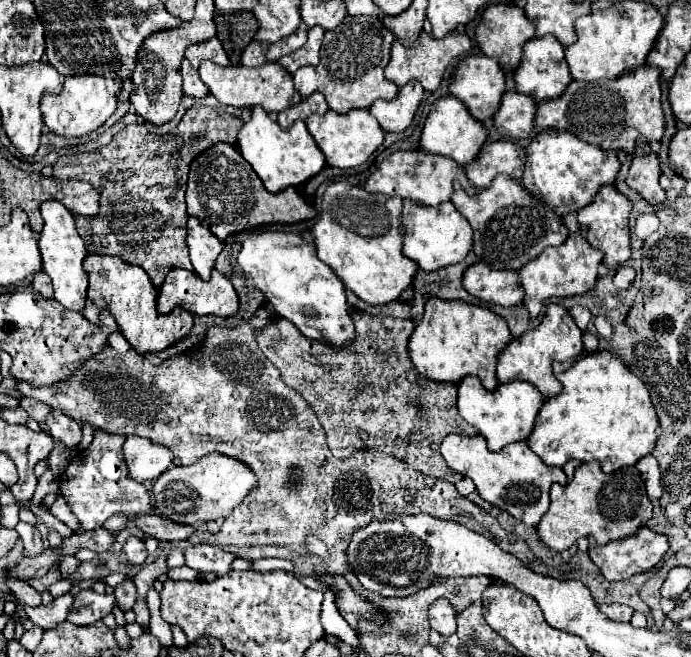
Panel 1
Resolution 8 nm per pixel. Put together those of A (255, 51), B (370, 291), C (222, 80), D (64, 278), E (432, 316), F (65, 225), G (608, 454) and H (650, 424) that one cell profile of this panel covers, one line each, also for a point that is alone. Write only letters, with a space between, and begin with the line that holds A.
A
B
C
D F
E
G H

